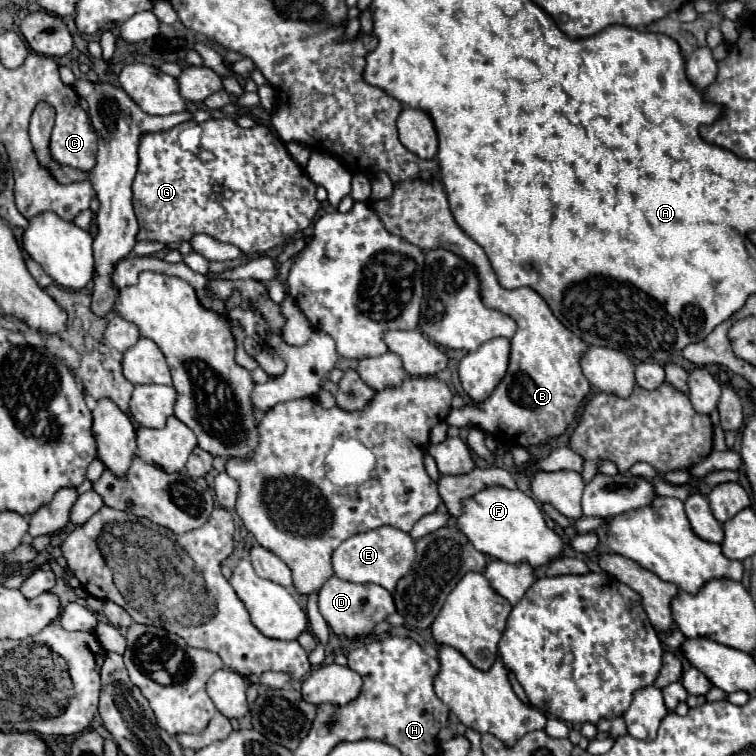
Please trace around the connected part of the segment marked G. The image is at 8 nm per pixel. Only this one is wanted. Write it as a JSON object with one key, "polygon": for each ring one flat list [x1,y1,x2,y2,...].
{"polygon":[[232,118,208,120,200,126,200,146,214,154,212,162,202,162,196,154,180,148,180,126,142,136,138,148,138,172,132,184,132,204,140,224,138,240,156,240,168,244,170,248,176,248,178,244,190,240,196,232,208,234,220,242,234,244,244,254,252,256,286,244,286,238,306,230,312,224,320,208,320,202,314,198,316,186,314,182,310,182,310,178,306,178,306,172,290,158,284,142,268,126,260,124,246,130,240,128]]}

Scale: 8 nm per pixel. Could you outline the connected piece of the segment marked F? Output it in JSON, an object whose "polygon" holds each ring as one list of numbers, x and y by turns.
{"polygon":[[486,486,474,496,464,498,456,526,478,552,502,562,530,562,538,568,560,556,564,548,562,538,546,526,540,504,522,490,508,490,504,486]]}

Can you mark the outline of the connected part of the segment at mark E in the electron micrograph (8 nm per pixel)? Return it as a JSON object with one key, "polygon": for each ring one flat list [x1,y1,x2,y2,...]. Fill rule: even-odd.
{"polygon":[[382,526,364,534,356,534,350,536,348,540,344,540,334,552,332,552,332,570,334,576,338,578,346,578,348,582,374,582,382,588,386,588,388,592,394,592,396,582,408,574,412,562,416,558,414,552,414,540,392,526]]}

